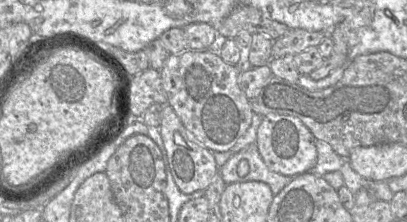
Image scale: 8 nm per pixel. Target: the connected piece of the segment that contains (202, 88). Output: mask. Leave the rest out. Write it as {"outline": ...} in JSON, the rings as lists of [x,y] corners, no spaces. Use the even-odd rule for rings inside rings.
{"outline":[[[216,46],[207,50],[187,49],[179,54],[170,54],[160,71],[168,105],[173,108],[193,139],[212,152],[228,151],[252,122],[254,112],[250,100],[238,84],[240,71],[245,67],[246,65],[231,65],[223,61]]]}

